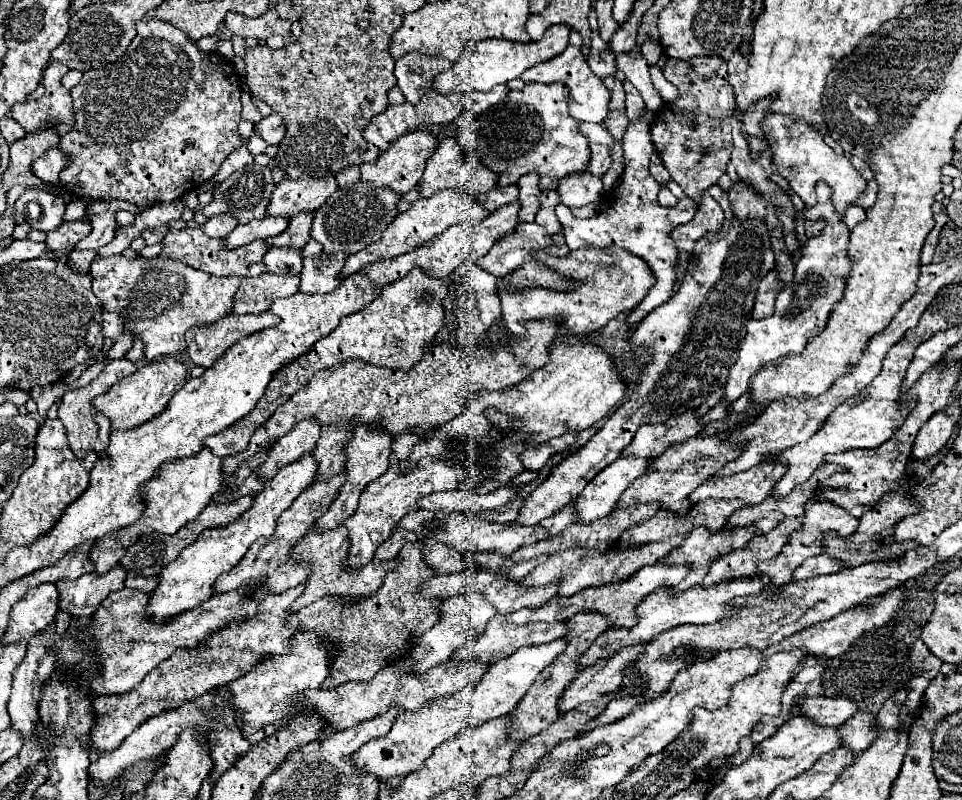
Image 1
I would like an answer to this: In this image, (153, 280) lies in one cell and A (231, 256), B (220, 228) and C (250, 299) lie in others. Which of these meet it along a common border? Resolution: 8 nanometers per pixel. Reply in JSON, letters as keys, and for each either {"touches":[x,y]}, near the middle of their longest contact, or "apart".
{"A":{"touches":[200,270]},"B":"apart","C":{"touches":[234,294]}}

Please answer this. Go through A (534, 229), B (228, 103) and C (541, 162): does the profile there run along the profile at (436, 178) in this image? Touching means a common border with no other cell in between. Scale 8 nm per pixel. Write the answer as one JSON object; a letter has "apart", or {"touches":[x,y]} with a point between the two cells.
{"A":"apart","B":"apart","C":{"touches":[479,160]}}

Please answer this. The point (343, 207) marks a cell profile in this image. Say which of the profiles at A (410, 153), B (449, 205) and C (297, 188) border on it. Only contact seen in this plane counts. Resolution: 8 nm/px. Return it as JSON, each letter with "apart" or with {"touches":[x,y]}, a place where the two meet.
{"A":{"touches":[376,186]},"B":{"touches":[377,239]},"C":{"touches":[325,200]}}

